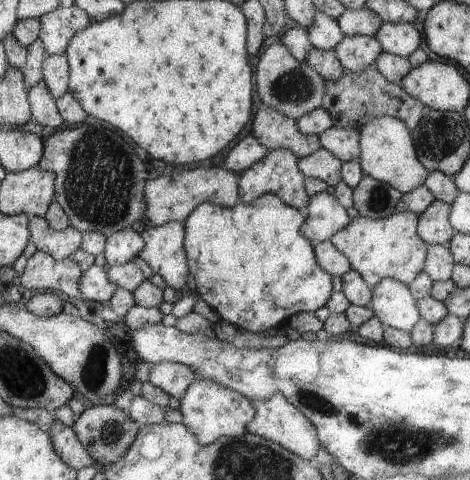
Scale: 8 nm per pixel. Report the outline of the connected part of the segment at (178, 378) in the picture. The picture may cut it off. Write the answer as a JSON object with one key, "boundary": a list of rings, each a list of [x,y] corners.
{"boundary":[[[160,361],[150,366],[149,381],[167,392],[170,397],[182,398],[196,378],[196,372],[184,363]]]}

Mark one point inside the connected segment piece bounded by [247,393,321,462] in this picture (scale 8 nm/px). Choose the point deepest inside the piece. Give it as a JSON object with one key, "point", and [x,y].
{"point":[277,419]}

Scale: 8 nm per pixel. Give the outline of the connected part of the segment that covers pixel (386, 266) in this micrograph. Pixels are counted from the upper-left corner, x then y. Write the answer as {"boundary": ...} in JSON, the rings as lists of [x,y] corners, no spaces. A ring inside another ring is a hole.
{"boundary":[[[396,212],[381,219],[371,219],[358,215],[350,225],[339,230],[329,239],[348,258],[354,269],[366,284],[373,288],[385,278],[395,278],[404,284],[414,281],[426,264],[427,248],[418,233],[419,215],[411,212]]]}

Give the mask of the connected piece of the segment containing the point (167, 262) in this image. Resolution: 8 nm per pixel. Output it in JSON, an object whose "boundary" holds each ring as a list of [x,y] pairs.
{"boundary":[[[170,221],[160,226],[150,224],[148,229],[141,234],[141,237],[145,242],[145,247],[139,254],[140,258],[147,262],[154,273],[162,276],[167,286],[172,286],[178,292],[178,300],[173,304],[171,313],[177,319],[186,316],[193,311],[198,300],[194,295],[187,293],[189,290],[186,286],[186,278],[190,270],[187,265],[186,227],[178,221]]]}

